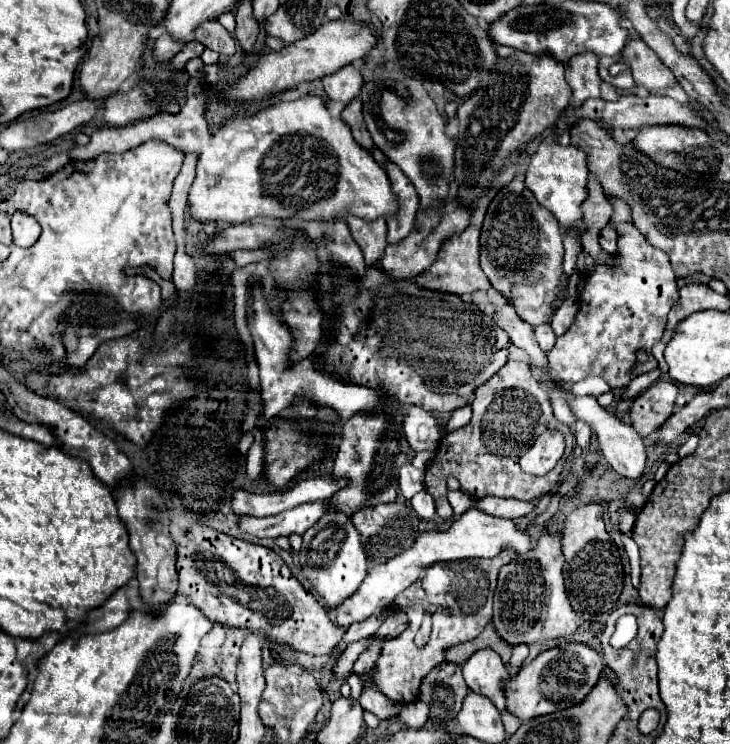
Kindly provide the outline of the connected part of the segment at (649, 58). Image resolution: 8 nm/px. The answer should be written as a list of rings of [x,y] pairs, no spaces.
[[[629,38],[629,44],[625,44],[621,52],[621,62],[631,68],[635,82],[647,90],[661,90],[675,84],[669,68],[665,68],[657,54],[639,38]]]

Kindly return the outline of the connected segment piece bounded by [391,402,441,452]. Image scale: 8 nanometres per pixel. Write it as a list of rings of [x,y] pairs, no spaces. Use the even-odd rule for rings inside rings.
[[[391,402],[391,404],[399,406],[399,408],[407,408],[403,428],[405,428],[405,436],[407,436],[411,448],[415,452],[435,450],[441,440],[441,432],[439,432],[435,416],[419,406],[401,406],[397,402]]]

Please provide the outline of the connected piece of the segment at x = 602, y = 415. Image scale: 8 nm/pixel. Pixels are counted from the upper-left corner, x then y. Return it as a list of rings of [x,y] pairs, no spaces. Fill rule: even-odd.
[[[569,392],[569,406],[573,408],[577,420],[583,420],[587,422],[595,432],[597,432],[597,438],[599,438],[599,448],[601,448],[601,454],[605,456],[605,460],[609,462],[609,466],[625,476],[625,478],[641,478],[643,470],[645,470],[645,444],[643,444],[643,438],[633,430],[631,424],[625,424],[621,422],[619,418],[615,418],[613,414],[609,414],[605,408],[601,408],[597,404],[595,398],[587,396],[587,398],[577,398],[575,394]]]

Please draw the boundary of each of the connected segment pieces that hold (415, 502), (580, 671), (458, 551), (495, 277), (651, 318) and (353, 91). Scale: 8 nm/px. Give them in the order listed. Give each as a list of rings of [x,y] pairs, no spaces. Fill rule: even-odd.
[[[421,490],[419,494],[413,496],[411,506],[413,506],[413,510],[415,510],[421,518],[425,518],[425,520],[431,520],[431,518],[435,516],[435,504],[433,504],[433,498],[431,498],[429,492],[425,492],[425,490]]]
[[[569,642],[561,648],[541,652],[531,664],[523,666],[515,678],[511,678],[507,688],[507,710],[521,722],[525,722],[537,716],[553,714],[557,710],[581,704],[591,692],[591,688],[599,682],[601,670],[603,670],[601,656],[585,644]]]
[[[469,508],[465,514],[461,514],[459,520],[453,522],[453,526],[449,530],[445,530],[445,532],[427,530],[405,552],[389,558],[385,564],[375,564],[367,572],[363,584],[355,590],[355,594],[351,594],[339,606],[329,610],[333,614],[333,624],[351,626],[353,622],[361,622],[367,616],[371,616],[377,608],[385,608],[387,604],[393,602],[393,598],[399,592],[409,588],[419,578],[419,572],[423,568],[427,568],[435,562],[453,562],[453,560],[469,560],[469,558],[495,558],[505,548],[513,548],[515,552],[525,554],[527,550],[531,550],[529,534],[523,530],[517,530],[513,520],[495,518],[495,516],[485,514],[483,510]]]
[[[513,180],[507,186],[503,186],[495,198],[489,204],[489,210],[485,214],[485,222],[481,228],[481,268],[485,276],[489,278],[491,286],[517,308],[517,314],[529,322],[531,326],[539,324],[551,324],[553,318],[553,304],[565,294],[565,272],[563,272],[563,232],[557,224],[557,218],[551,216],[541,204],[537,204],[533,192],[521,182]]]
[[[611,200],[611,204],[611,224],[615,224],[619,230],[623,250],[619,250],[619,256],[613,256],[617,264],[615,268],[597,264],[595,274],[587,276],[575,322],[561,338],[557,338],[557,344],[547,354],[549,368],[563,384],[575,384],[587,376],[599,376],[611,388],[623,388],[635,376],[653,370],[655,358],[651,348],[661,340],[667,326],[667,314],[679,296],[669,256],[653,248],[645,236],[633,228],[625,200]],[[639,350],[649,354],[649,362],[637,362],[635,354]]]
[[[347,64],[347,66],[339,68],[335,74],[323,76],[321,82],[323,82],[323,88],[331,100],[339,100],[343,104],[349,104],[355,96],[359,96],[363,76],[359,74],[359,70],[355,66]]]

